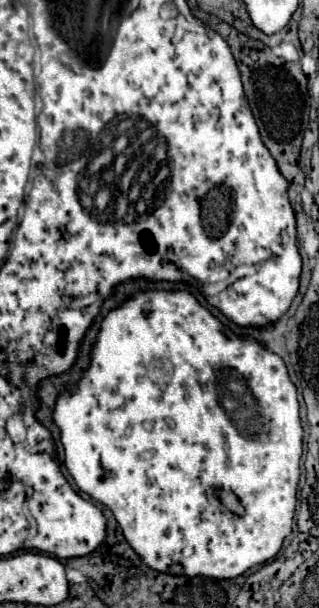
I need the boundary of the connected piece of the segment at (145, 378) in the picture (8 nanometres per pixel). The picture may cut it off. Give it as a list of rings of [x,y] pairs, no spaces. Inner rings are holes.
[[[186,291],[138,293],[122,307],[110,311],[108,317],[102,321],[98,341],[92,349],[92,363],[88,371],[84,373],[76,391],[70,393],[68,399],[58,399],[54,409],[54,421],[62,431],[62,445],[66,451],[64,465],[70,471],[76,485],[92,499],[104,503],[114,513],[130,547],[142,557],[142,561],[148,567],[156,571],[170,573],[172,569],[180,567],[180,571],[188,577],[204,575],[214,579],[234,579],[250,567],[270,561],[280,551],[286,535],[292,531],[302,455],[302,425],[298,415],[296,387],[292,385],[286,365],[278,355],[258,345],[256,341],[236,337]],[[210,485],[232,489],[236,499],[244,507],[244,517],[234,517],[232,513],[228,513],[220,505],[218,495],[210,489]]]

